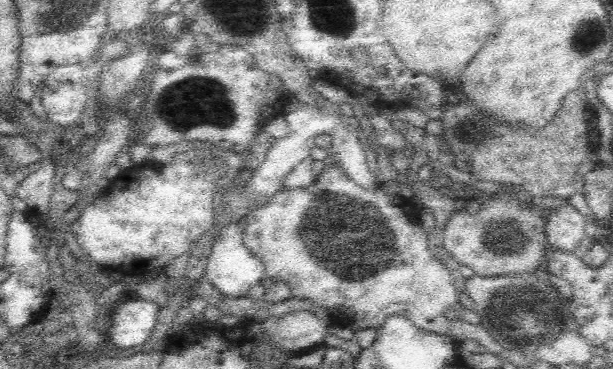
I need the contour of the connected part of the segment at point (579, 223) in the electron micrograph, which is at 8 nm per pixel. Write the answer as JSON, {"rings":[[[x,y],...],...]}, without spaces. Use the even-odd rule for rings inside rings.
{"rings":[[[567,202],[554,210],[545,213],[545,234],[549,249],[558,251],[574,251],[580,247],[584,234],[584,225],[588,221],[577,208]]]}

